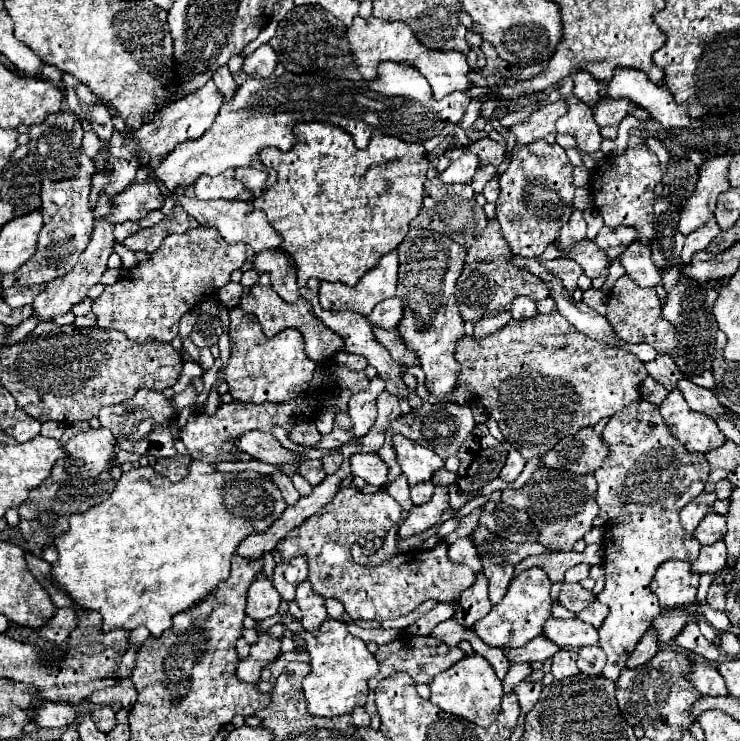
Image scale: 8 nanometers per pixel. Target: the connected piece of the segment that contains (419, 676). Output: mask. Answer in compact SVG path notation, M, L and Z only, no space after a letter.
M400 636L398 640L390 642L390 644L382 644L376 652L376 660L380 664L380 672L376 678L372 678L370 684L370 694L366 700L366 712L370 716L376 716L376 706L374 706L374 690L378 686L378 682L394 672L406 672L412 676L414 684L432 684L434 676L446 668L450 668L454 662L458 662L460 658L464 658L464 652L458 646L448 646L432 636Z

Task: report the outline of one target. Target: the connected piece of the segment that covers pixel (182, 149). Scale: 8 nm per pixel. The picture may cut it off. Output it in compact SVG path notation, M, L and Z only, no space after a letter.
M380 62L378 64L378 78L366 80L366 82L356 82L354 80L336 80L336 82L324 82L324 78L314 78L308 74L282 74L282 76L268 76L268 78L250 78L242 86L238 86L234 98L226 102L214 124L196 140L196 142L182 142L172 150L154 170L158 180L166 184L166 188L172 192L178 186L188 186L194 184L200 174L208 176L218 176L228 168L238 168L238 166L248 166L250 160L260 152L260 148L266 146L276 146L284 152L288 152L294 142L294 126L298 122L328 122L334 126L340 126L346 130L352 138L356 148L366 148L368 140L372 134L388 134L396 136L404 142L426 142L442 132L442 128L452 122L458 124L462 114L466 112L468 106L468 94L466 92L452 92L444 100L436 100L432 96L432 90L428 86L428 80L412 66L400 64L400 62Z

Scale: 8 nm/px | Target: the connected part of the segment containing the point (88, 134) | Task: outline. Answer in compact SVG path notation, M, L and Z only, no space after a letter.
M86 130L84 132L84 152L90 156L90 158L94 158L94 154L98 152L98 138L96 138L96 134L92 132L92 130Z

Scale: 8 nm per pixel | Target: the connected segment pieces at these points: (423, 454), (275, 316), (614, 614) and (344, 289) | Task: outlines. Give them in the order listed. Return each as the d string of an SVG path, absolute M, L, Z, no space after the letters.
M400 434L394 436L394 450L398 454L400 468L408 478L410 486L432 480L434 472L444 466L444 460L436 452Z
M262 274L260 280L258 280L248 292L244 292L244 294L240 296L240 308L242 308L244 312L254 314L254 316L258 318L258 322L260 322L260 326L262 326L262 330L264 330L264 334L266 334L268 338L276 336L276 334L282 332L284 328L296 328L296 330L300 330L302 336L304 336L306 354L308 354L308 358L314 358L314 362L322 362L324 358L332 356L334 352L338 352L338 350L342 348L342 338L340 338L338 334L332 334L332 330L328 330L328 328L320 322L320 318L314 316L310 302L308 302L306 298L298 298L298 300L292 302L292 304L284 302L284 300L272 290L272 286L270 286L270 276L268 276L268 274Z
M646 400L632 402L624 412L612 416L602 432L602 440L610 452L594 478L598 482L596 502L600 510L608 514L602 562L606 586L596 600L610 608L600 626L600 648L608 656L602 676L616 680L628 654L660 612L658 598L654 598L650 590L654 570L666 560L694 562L698 556L700 544L684 532L678 514L684 504L704 490L710 466L704 454L688 452L672 438L658 406Z
M394 250L394 252L386 254L376 264L376 268L372 272L364 274L354 288L348 288L348 286L342 286L342 284L332 284L332 282L322 282L320 284L320 290L318 290L320 306L324 310L330 310L330 312L346 312L346 310L352 310L352 312L358 312L362 316L368 316L378 302L382 302L386 298L392 298L396 294L396 276L398 276L398 254Z

